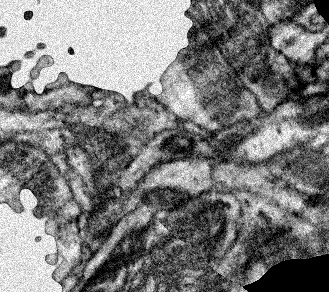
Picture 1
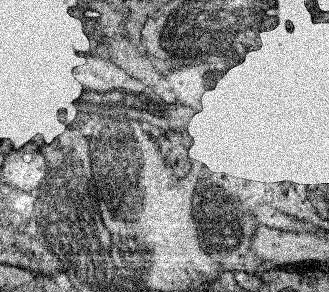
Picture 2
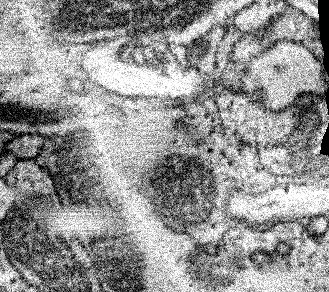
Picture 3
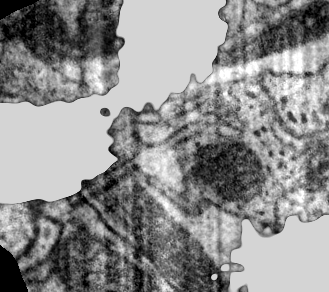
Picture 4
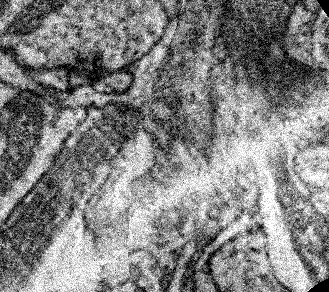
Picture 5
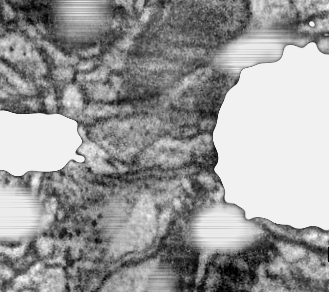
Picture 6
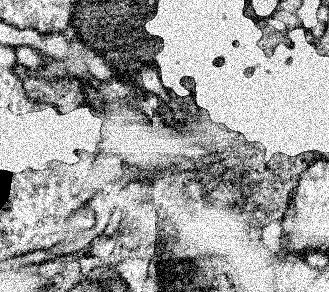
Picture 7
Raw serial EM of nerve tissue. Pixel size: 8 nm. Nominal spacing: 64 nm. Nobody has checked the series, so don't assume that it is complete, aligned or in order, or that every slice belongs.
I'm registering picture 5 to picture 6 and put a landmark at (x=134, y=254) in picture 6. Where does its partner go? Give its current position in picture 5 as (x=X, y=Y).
(x=89, y=229)

